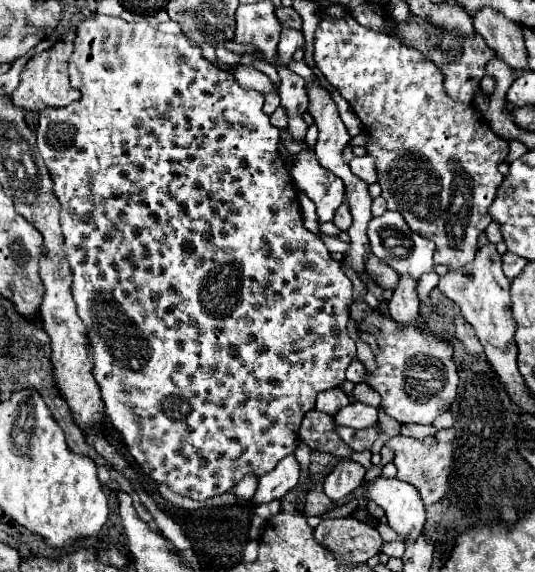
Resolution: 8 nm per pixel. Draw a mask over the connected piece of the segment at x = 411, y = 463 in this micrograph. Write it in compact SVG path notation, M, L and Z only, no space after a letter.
M450 427L450 429L438 431L436 439L438 439L438 447L436 449L428 449L428 447L424 447L424 443L420 439L404 437L404 435L400 435L400 439L388 439L386 441L386 447L394 453L392 463L398 469L396 479L412 483L420 491L420 495L422 495L426 505L440 501L446 495L446 491L448 491L448 475L450 475L450 469L452 469L454 429Z

